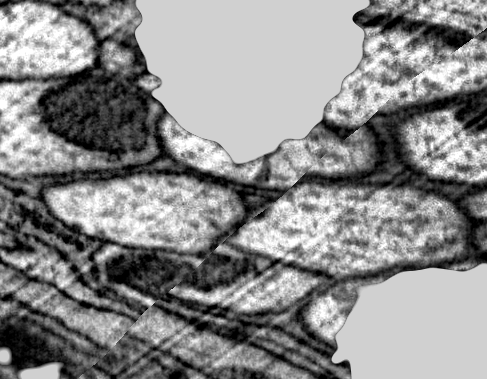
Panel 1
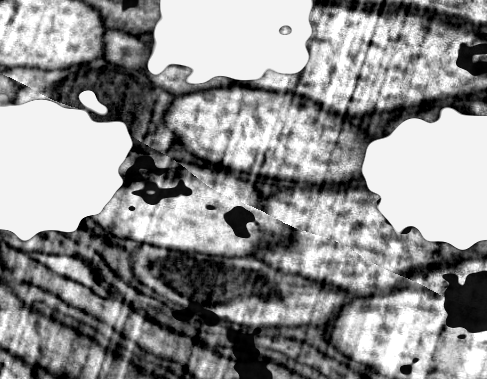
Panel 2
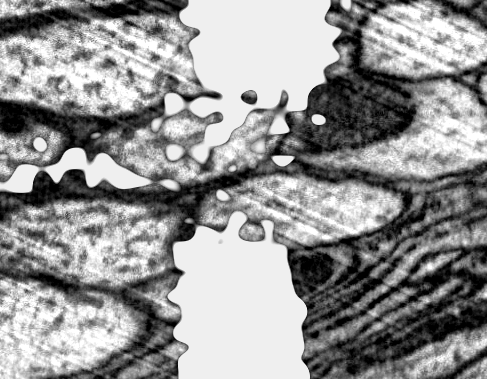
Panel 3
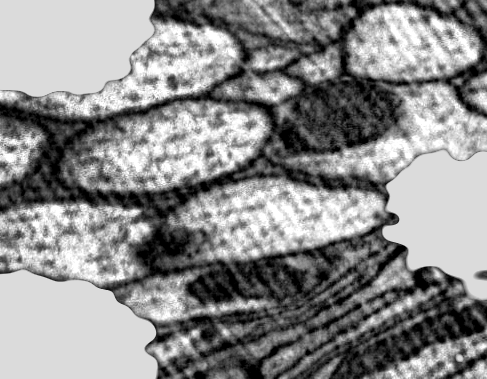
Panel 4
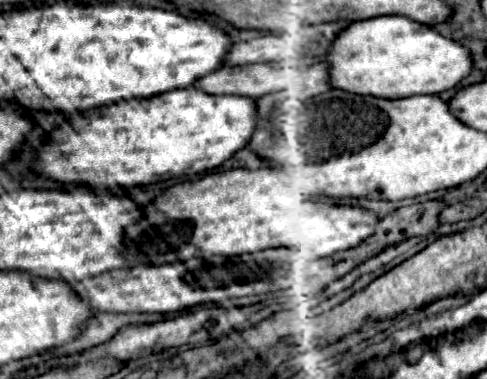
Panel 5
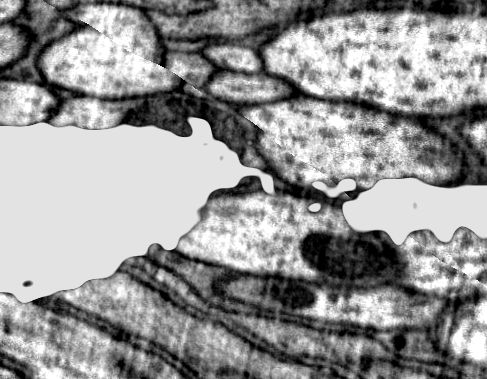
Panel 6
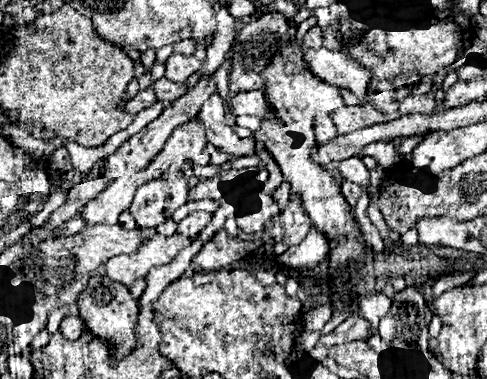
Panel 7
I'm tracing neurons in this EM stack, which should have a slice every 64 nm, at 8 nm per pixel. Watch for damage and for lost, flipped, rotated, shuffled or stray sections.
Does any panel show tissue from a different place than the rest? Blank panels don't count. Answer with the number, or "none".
7

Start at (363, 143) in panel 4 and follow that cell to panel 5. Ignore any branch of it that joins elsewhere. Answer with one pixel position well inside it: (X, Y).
(341, 145)

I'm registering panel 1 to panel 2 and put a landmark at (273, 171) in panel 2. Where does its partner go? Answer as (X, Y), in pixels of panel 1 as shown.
(278, 185)

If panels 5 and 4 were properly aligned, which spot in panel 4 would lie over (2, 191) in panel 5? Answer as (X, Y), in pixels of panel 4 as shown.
(2, 202)

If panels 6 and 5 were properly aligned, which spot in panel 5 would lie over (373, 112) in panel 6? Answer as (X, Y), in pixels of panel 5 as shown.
(102, 108)

